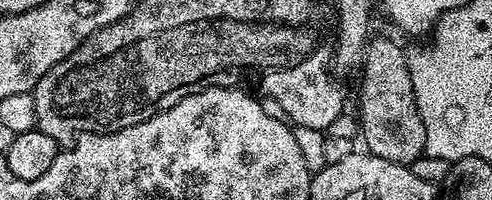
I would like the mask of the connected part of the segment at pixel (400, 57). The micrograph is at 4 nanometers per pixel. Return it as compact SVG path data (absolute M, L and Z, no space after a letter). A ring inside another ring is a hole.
M378 36L369 41L360 65L362 71L362 85L358 88L358 116L357 123L362 123L362 140L365 151L372 156L379 156L388 162L410 165L416 158L420 158L426 151L426 135L424 122L418 113L416 98L412 90L410 67L406 62L408 52L402 49L394 40L386 36Z

